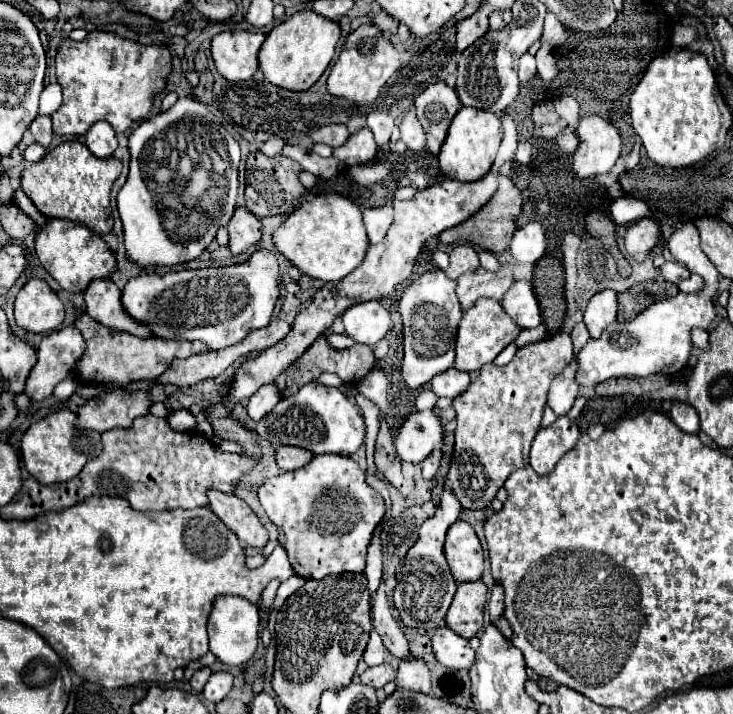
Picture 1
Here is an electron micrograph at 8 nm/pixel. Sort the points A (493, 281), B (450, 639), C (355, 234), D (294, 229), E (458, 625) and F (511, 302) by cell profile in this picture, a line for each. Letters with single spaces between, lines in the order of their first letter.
A
B
C D
E
F

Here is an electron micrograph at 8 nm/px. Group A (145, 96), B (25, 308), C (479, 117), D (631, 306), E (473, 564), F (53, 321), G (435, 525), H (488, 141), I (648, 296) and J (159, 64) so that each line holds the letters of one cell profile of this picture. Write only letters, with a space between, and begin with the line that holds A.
A J
B F
C H
D I
E
G

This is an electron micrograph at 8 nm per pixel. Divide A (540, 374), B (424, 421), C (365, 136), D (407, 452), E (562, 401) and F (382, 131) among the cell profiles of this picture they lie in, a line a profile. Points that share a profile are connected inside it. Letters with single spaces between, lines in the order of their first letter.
A
B D
C
E
F

